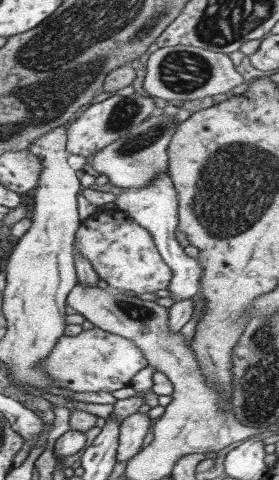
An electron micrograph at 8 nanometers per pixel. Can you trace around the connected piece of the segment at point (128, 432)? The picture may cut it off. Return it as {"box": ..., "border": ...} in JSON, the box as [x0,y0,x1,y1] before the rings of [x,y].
{"box":[116,412,150,463],"border":[[[134,412],[120,422],[116,463],[128,463],[140,451],[140,445],[150,430],[147,413]]]}

